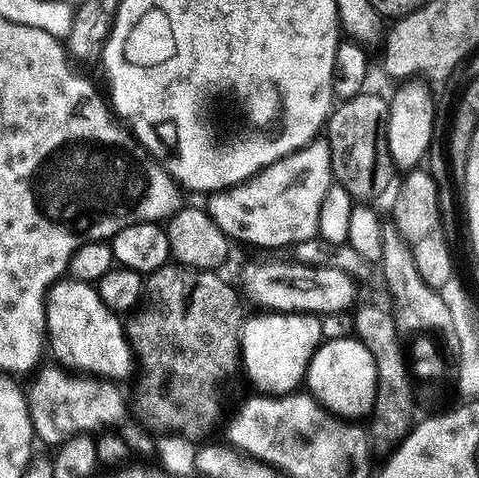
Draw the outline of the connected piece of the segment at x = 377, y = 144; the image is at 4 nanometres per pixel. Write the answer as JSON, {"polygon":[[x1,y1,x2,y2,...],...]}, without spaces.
{"polygon":[[360,92,340,101,325,123,325,137,331,153,331,176,356,203,371,204,391,182,393,163,387,150,385,129,386,97]]}

